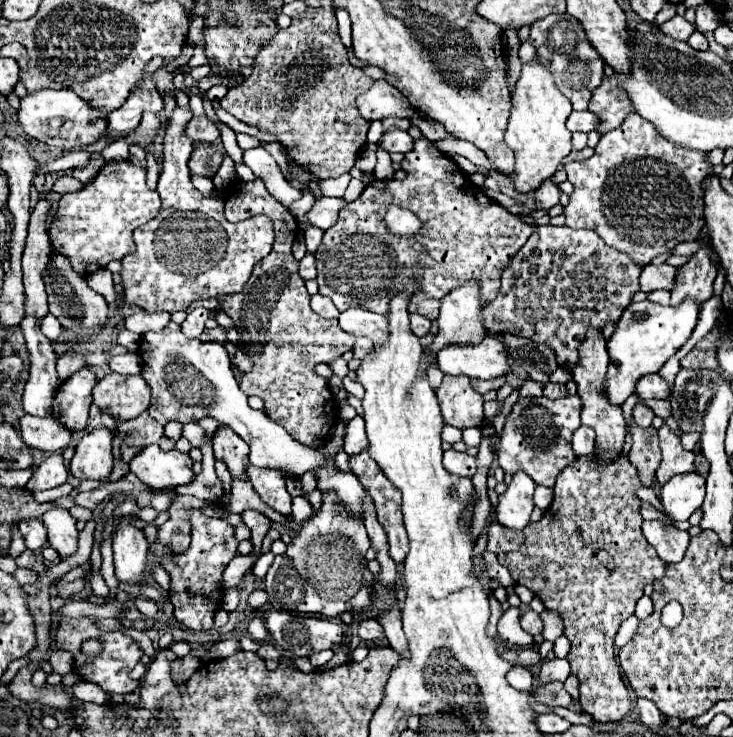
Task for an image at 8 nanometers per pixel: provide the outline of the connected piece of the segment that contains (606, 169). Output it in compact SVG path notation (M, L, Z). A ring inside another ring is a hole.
M630 113L624 123L614 129L614 131L608 131L600 137L598 145L596 145L596 153L590 157L590 159L584 159L584 161L572 161L568 163L566 167L566 173L568 173L568 181L574 185L574 193L570 197L570 203L568 207L564 209L564 215L566 215L566 225L572 227L572 229L592 229L596 231L606 245L622 251L622 253L628 253L632 261L636 261L638 265L648 265L656 255L662 255L662 253L668 253L672 251L678 243L684 243L684 241L696 241L706 225L704 221L704 201L702 201L702 193L704 193L704 187L700 185L700 171L706 169L706 173L712 173L712 165L706 161L706 153L704 151L692 151L692 149L684 149L684 147L678 147L678 145L672 145L670 141L666 141L664 137L660 137L660 133L652 127L650 121L642 119L638 113Z

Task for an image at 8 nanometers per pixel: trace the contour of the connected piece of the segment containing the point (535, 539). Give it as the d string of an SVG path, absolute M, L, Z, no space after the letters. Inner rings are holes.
M624 453L608 463L602 461L600 455L582 455L558 475L554 501L538 523L530 523L524 529L524 545L514 553L498 555L498 561L508 567L514 583L528 587L542 599L548 611L558 611L564 623L564 635L572 645L566 659L570 661L572 675L580 679L582 711L590 713L596 721L620 721L630 711L630 693L622 681L614 655L614 635L620 623L634 613L634 605L642 597L644 585L652 585L656 579L664 577L666 571L666 563L652 551L652 545L644 539L640 529L642 501L636 495L640 487L644 485L638 471Z

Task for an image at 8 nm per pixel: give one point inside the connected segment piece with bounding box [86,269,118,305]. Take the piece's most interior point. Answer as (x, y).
(101, 281)

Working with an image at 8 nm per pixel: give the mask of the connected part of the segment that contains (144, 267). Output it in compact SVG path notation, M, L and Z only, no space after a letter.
M176 107L168 121L168 129L164 135L164 163L162 163L158 189L156 189L160 193L162 207L156 219L140 225L134 231L136 251L122 259L120 277L124 287L124 301L130 305L138 305L146 311L176 313L176 311L186 311L190 303L198 299L240 293L244 289L244 283L250 279L254 265L272 251L272 243L274 243L274 225L266 215L254 215L238 225L232 225L224 217L224 205L222 205L220 193L214 189L210 197L204 197L192 185L190 173L188 173L192 141L184 135L184 127L190 119L192 119L190 111Z

